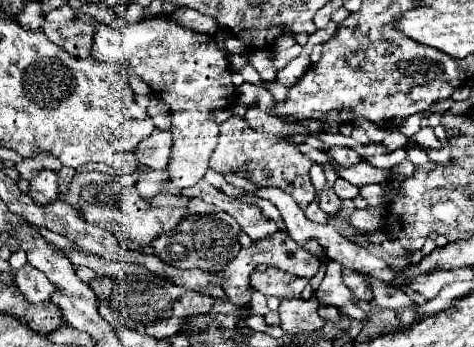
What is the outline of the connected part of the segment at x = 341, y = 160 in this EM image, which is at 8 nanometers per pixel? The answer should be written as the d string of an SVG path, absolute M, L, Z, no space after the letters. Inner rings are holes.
M334 146L334 148L330 148L330 154L336 158L336 162L338 164L342 164L342 166L352 166L352 164L358 164L358 162L362 162L364 158L356 152L356 150L352 150L352 148L338 148L338 146Z

